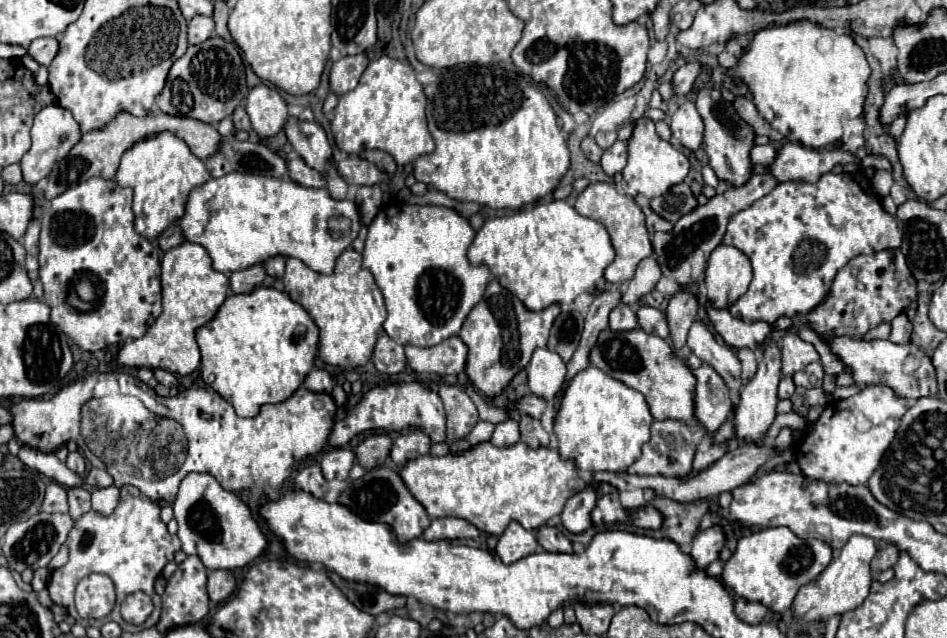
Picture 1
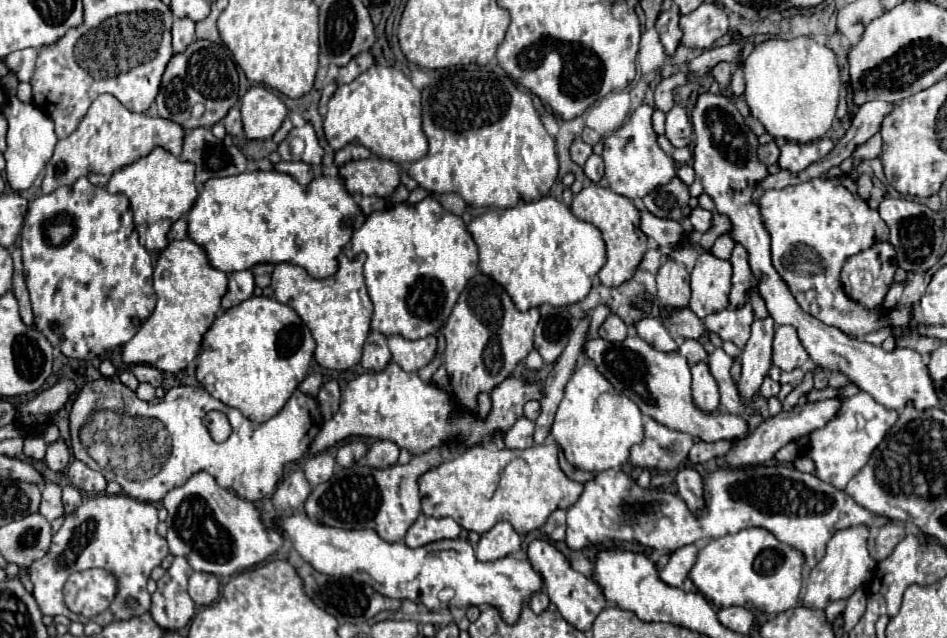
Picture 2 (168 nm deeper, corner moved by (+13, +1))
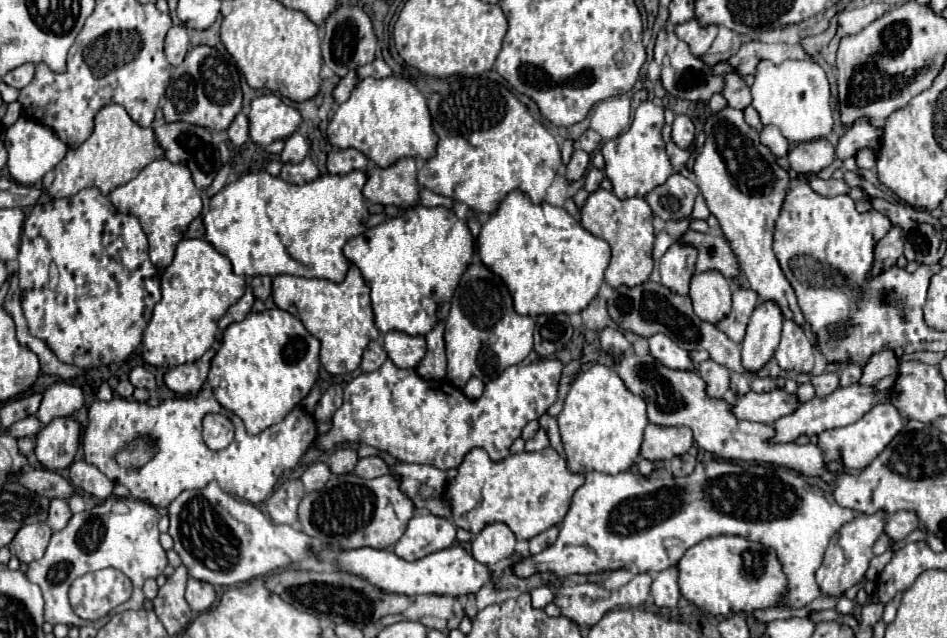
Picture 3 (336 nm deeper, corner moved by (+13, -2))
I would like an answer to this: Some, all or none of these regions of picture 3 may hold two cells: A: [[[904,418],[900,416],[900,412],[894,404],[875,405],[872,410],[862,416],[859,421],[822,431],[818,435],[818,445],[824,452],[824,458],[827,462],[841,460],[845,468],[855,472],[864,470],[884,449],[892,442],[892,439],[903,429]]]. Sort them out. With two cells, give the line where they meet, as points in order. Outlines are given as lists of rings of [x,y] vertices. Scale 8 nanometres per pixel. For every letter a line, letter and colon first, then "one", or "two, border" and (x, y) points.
A: one

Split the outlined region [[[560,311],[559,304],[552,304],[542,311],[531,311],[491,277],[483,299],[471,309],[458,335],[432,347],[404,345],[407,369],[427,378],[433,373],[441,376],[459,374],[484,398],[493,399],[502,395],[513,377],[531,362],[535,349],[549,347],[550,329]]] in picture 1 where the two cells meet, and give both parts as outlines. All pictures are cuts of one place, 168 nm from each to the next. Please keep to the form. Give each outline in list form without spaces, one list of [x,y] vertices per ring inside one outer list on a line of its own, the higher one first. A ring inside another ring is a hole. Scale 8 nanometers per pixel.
[[[491,277],[483,299],[471,309],[459,330],[458,336],[468,349],[463,377],[484,398],[502,395],[513,377],[531,362],[535,349],[549,347],[550,329],[560,311],[562,307],[559,304],[552,304],[542,311],[531,311]]]
[[[458,335],[433,345],[432,347],[416,347],[404,345],[407,369],[425,377],[436,375],[461,375],[467,364],[467,345]]]

